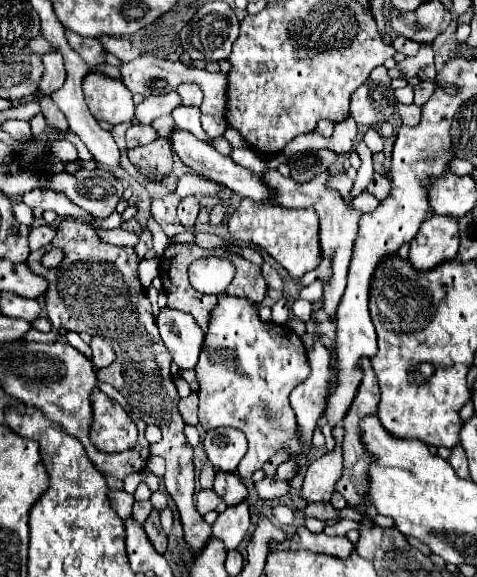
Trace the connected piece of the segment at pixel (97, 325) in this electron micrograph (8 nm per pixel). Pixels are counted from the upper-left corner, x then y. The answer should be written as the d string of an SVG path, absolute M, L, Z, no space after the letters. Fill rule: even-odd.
M60 223L52 245L64 249L66 253L60 267L44 269L40 265L46 249L40 249L38 255L30 255L26 261L32 273L50 281L46 293L48 319L54 329L68 329L76 333L86 331L90 335L106 337L116 351L116 363L98 369L98 375L104 375L104 381L126 397L132 413L136 413L144 423L160 427L162 441L150 445L150 449L152 455L158 455L166 461L166 491L178 507L186 545L192 557L196 557L196 553L200 553L210 539L210 525L204 523L202 515L194 507L192 447L186 441L184 419L178 413L180 395L170 373L172 357L160 339L150 299L146 297L138 279L140 257L132 247L120 249L104 243L88 223Z

